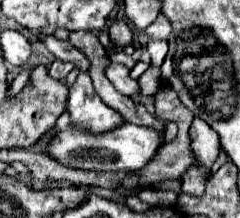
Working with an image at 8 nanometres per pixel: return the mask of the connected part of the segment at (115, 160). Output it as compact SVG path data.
M124 123L122 127L118 127L112 133L106 135L88 135L84 131L80 131L78 127L70 125L66 131L58 133L46 153L50 157L54 157L56 161L60 161L62 165L74 167L74 169L100 169L100 171L140 171L142 167L146 167L146 163L150 159L154 159L154 155L158 153L158 149L164 143L164 135L160 131L156 131L154 127L140 127L140 125L132 125L132 123Z

